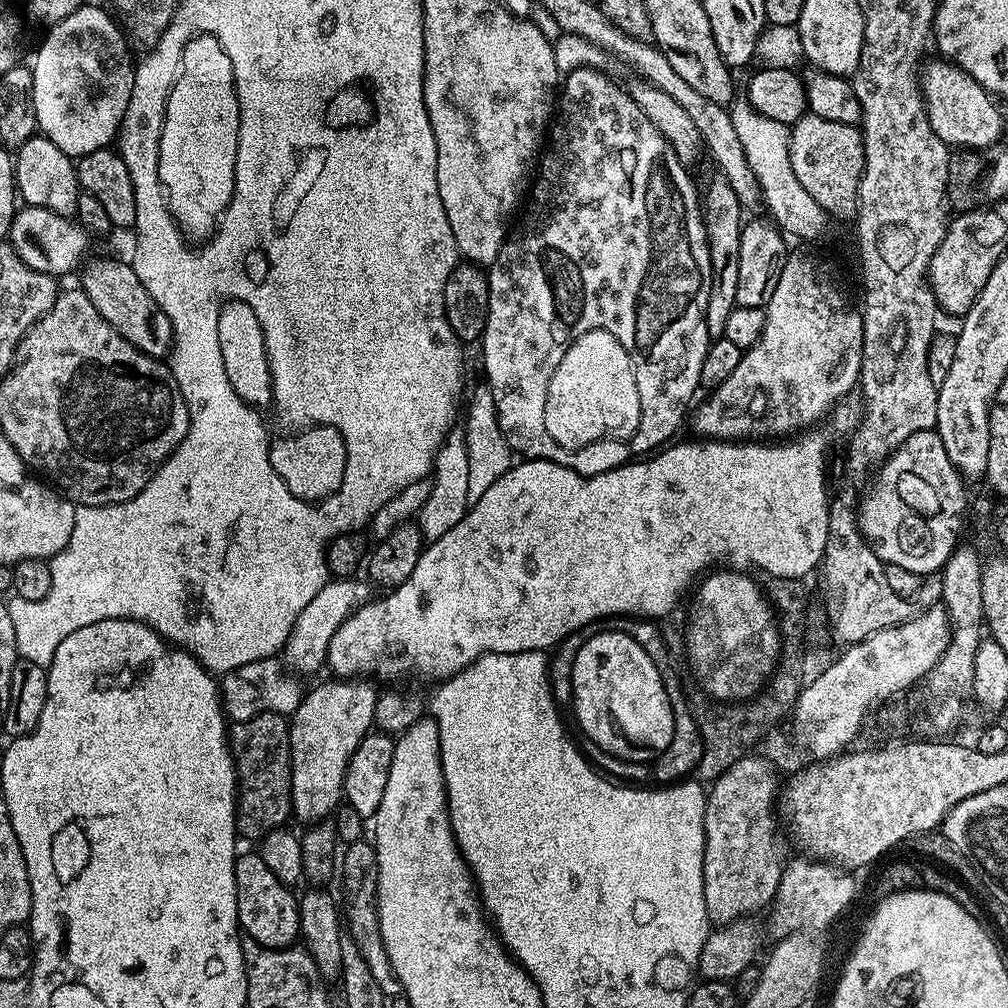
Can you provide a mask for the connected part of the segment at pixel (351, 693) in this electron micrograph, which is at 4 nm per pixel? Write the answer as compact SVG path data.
M328 678L325 684L312 691L309 689L298 710L291 713L288 733L292 751L292 811L295 819L305 820L305 825L327 821L332 816L331 812L342 804L344 779L350 758L374 728L374 706L378 695L375 686L375 683L364 678Z

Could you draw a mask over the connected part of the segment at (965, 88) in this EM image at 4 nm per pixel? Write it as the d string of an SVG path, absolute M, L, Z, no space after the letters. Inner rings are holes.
M943 58L935 59L929 59L922 72L924 107L928 109L928 121L934 126L934 134L949 146L957 144L960 150L983 150L999 145L1004 120L996 109L997 101L983 86L974 82L970 74Z

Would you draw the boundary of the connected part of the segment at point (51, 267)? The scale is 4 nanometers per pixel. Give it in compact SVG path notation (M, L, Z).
M24 206L12 218L7 243L16 251L18 258L26 262L30 270L61 278L60 276L66 275L67 272L75 273L81 267L82 261L89 255L87 252L90 237L75 219L59 216L45 208Z

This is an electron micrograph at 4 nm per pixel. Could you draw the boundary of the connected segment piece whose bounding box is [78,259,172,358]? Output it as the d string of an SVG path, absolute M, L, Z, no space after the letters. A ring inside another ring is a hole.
M91 260L83 265L78 284L83 288L86 298L90 298L94 304L94 310L98 310L98 314L102 314L102 318L106 318L106 322L110 322L110 326L114 326L114 330L126 338L126 342L147 356L167 357L172 347L172 323L168 315L156 305L154 298L150 298L146 286L138 282L138 274L134 274L131 263Z

